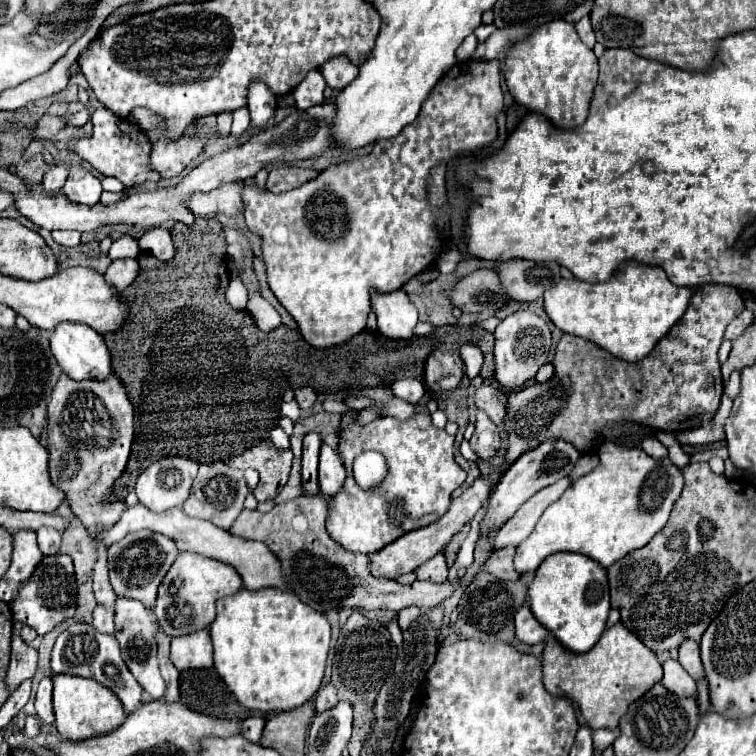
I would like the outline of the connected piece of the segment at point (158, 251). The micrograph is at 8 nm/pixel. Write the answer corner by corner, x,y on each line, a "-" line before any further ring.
151,228
147,230
141,238
139,238
139,246
145,252
151,252
153,256
161,258
161,260
169,260
173,258
173,242
171,242
171,234
165,228

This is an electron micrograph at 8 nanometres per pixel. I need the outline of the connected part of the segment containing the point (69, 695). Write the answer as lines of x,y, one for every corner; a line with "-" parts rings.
73,674
53,676
53,708
57,718
55,726
65,738
89,738
93,734
105,734
115,730
125,720
125,708
111,690
95,680

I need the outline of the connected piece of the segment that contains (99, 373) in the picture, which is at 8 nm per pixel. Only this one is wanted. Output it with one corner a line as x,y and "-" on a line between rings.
61,322
51,332
49,344
51,344
51,352
53,352
55,360
59,362
61,370
73,380
103,380
113,372
111,362
109,362
109,350
103,342
103,336
89,326

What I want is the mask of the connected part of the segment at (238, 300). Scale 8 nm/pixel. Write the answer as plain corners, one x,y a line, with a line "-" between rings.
239,278
231,280
225,296
227,296
227,302
229,302
235,310
245,310
245,304
247,304
247,288
245,288
245,284
243,284

